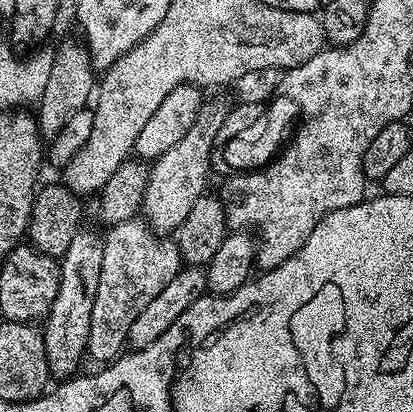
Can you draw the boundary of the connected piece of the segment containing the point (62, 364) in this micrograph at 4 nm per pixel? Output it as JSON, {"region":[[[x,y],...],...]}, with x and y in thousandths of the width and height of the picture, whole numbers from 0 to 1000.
{"region":[[[196,553],[179,573],[169,602],[160,602],[153,626],[143,629],[140,709],[102,791],[116,905],[128,920],[162,922],[177,915],[196,896],[194,876],[206,876],[218,816],[218,757],[228,757],[228,718],[237,718],[237,670],[247,670],[249,609],[249,575],[213,553]]]}

